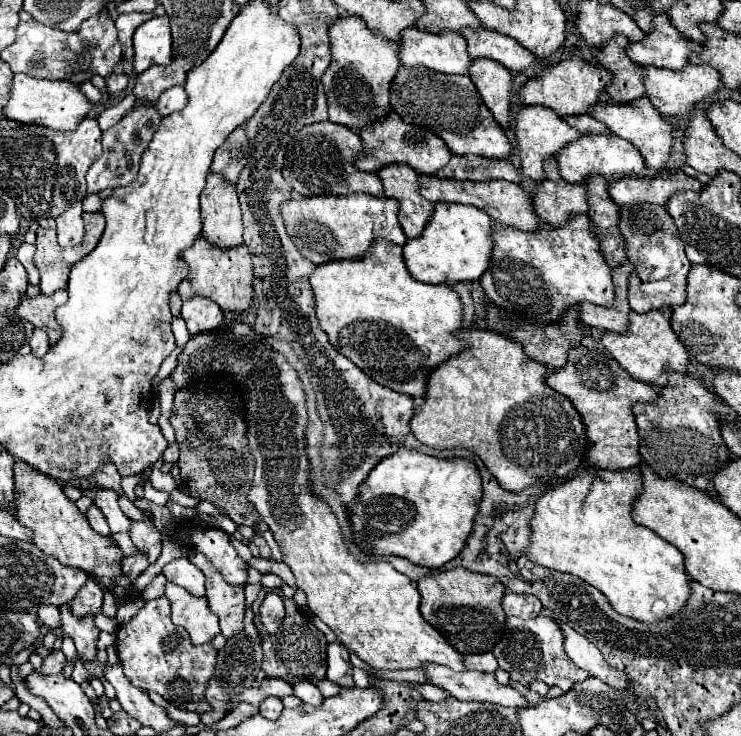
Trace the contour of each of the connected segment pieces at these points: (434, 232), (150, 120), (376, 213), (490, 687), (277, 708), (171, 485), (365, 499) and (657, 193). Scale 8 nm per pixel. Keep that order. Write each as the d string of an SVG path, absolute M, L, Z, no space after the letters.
M436 203L434 213L418 239L408 239L404 245L404 261L410 275L422 283L446 283L454 285L458 281L478 281L492 261L494 251L494 221L484 211L472 205L460 203Z
M140 101L114 127L106 129L102 133L102 155L100 155L100 159L96 159L96 163L92 163L92 167L86 173L86 183L88 183L86 195L98 193L106 187L116 189L116 187L130 185L140 171L138 167L140 167L142 153L148 147L148 143L152 141L160 121L162 121L162 115L156 111L156 103L142 103Z
M366 193L346 197L298 197L282 203L286 231L298 251L314 265L324 265L342 259L362 259L370 253L372 241L386 239L396 245L406 243L406 235L398 221L396 199L372 197Z
M424 663L420 667L428 679L444 687L452 697L460 701L482 701L482 703L496 703L504 707L528 707L528 701L510 685L500 685L494 673L480 673L480 671L452 671L450 667Z
M266 697L260 703L260 715L264 715L266 719L278 719L278 715L282 713L282 709L284 709L284 705L276 697Z
M160 457L160 459L158 459L158 461L152 465L152 472L149 477L149 481L156 490L167 490L169 493L170 490L176 489L177 486L171 473L163 473L161 471L163 463L163 459Z
M400 447L400 451L396 451L392 457L388 455L384 461L380 461L360 485L360 503L352 505L350 521L356 533L356 543L364 545L370 553L396 555L416 565L436 569L452 561L464 549L464 543L474 529L480 499L482 479L474 461L462 457L438 459L416 449Z
M664 171L658 177L626 177L610 185L608 193L616 205L632 205L632 203L654 203L668 205L668 199L678 191L702 191L702 183L698 179L688 177L682 171Z

